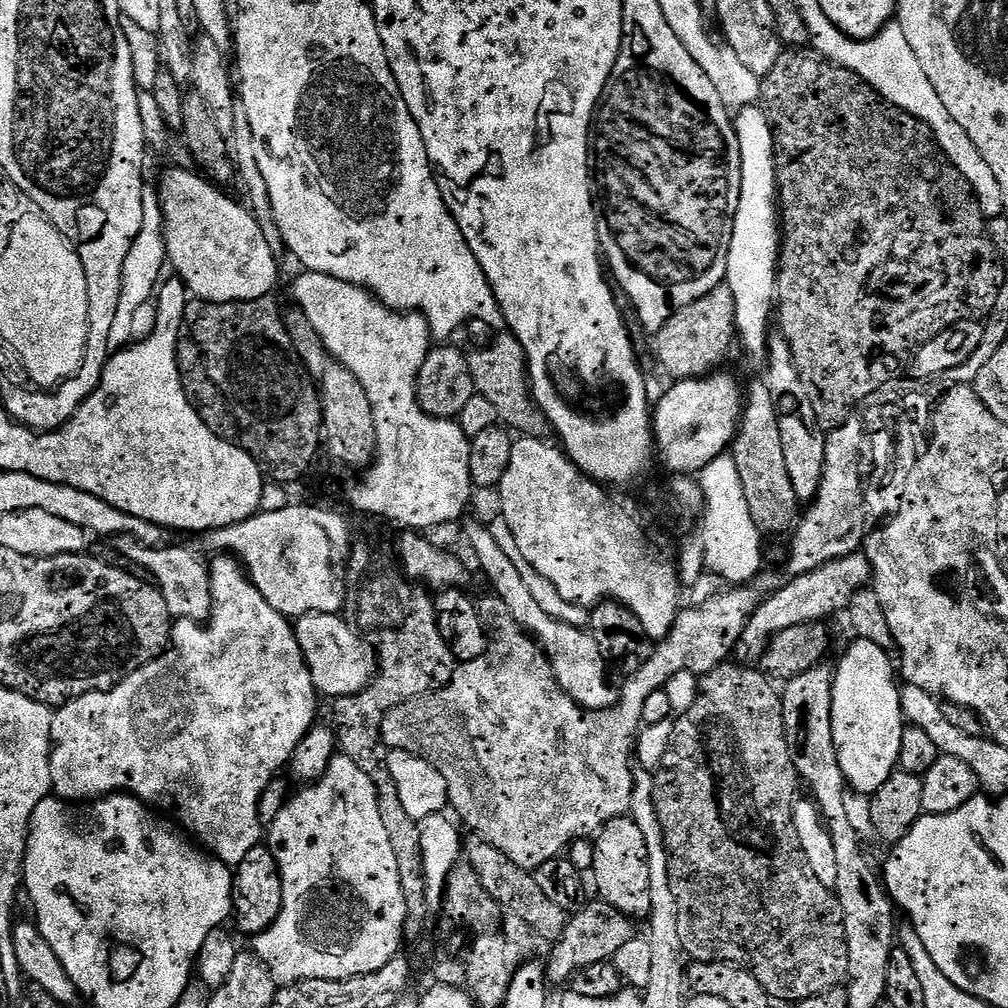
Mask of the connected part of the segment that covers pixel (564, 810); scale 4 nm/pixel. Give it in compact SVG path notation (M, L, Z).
M764 570L761 571L759 576L748 581L747 584L729 587L727 589L729 592L722 590L706 602L685 607L677 612L672 628L663 640L653 647L648 661L633 676L627 677L623 681L625 683L624 689L622 687L619 689L616 705L613 708L604 708L600 712L590 712L568 697L562 690L562 686L554 678L554 670L550 666L547 656L544 655L543 648L524 629L518 626L518 622L514 622L510 610L506 610L506 602L502 602L494 594L488 594L488 597L484 600L481 599L478 604L480 621L485 624L487 631L490 633L488 649L474 663L461 663L456 669L454 678L445 688L440 688L437 692L427 692L424 696L408 700L402 706L390 710L380 727L380 737L384 740L385 749L406 750L406 754L414 754L418 758L430 762L430 766L434 766L434 770L438 770L438 774L442 774L442 778L446 778L448 803L451 811L456 811L464 819L464 824L469 828L467 830L469 833L481 837L486 842L490 842L490 846L502 850L502 854L506 854L506 858L510 858L510 862L529 870L535 870L542 866L544 862L550 862L551 859L559 857L565 850L571 849L576 841L595 837L606 822L631 813L632 795L634 794L634 778L632 777L634 753L641 727L644 724L642 709L646 706L646 698L650 698L650 694L663 690L679 671L690 671L696 677L701 677L705 676L710 670L717 668L720 664L725 663L733 655L736 645L740 643L740 635L746 630L752 615L759 610L760 605L765 600L769 600L774 593L779 591L781 585L782 578L778 573Z

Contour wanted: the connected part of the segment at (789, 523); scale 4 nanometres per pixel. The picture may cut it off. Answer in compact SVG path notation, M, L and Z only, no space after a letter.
M763 379L754 381L749 388L747 385L740 427L732 440L730 455L734 458L734 466L738 466L738 478L742 478L742 494L746 494L746 506L750 506L750 518L754 518L756 529L762 534L768 535L769 532L772 536L779 532L791 533L797 523L802 502L794 494L794 485L786 471L786 458L782 455L782 434L778 434L778 414L774 398L770 398L770 390Z

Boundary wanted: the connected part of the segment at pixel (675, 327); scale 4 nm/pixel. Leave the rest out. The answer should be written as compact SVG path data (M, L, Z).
M727 282L714 286L710 294L685 308L677 308L672 317L651 337L652 352L664 367L663 375L677 380L694 380L719 369L737 339L734 294Z

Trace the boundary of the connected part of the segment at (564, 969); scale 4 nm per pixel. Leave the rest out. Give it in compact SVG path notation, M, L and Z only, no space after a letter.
M589 899L584 907L571 913L562 938L551 945L552 957L546 960L546 979L549 985L567 985L573 976L586 970L586 966L613 960L618 950L626 946L626 942L637 939L638 932L632 924L635 924L633 917L614 910L614 906L604 900Z

